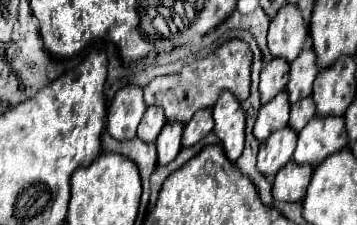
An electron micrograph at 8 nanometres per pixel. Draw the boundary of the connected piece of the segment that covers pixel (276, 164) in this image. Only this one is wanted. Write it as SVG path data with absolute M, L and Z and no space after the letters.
M284 127L272 133L264 143L260 143L258 171L266 177L274 177L292 159L296 139L298 133L292 131L292 127Z

